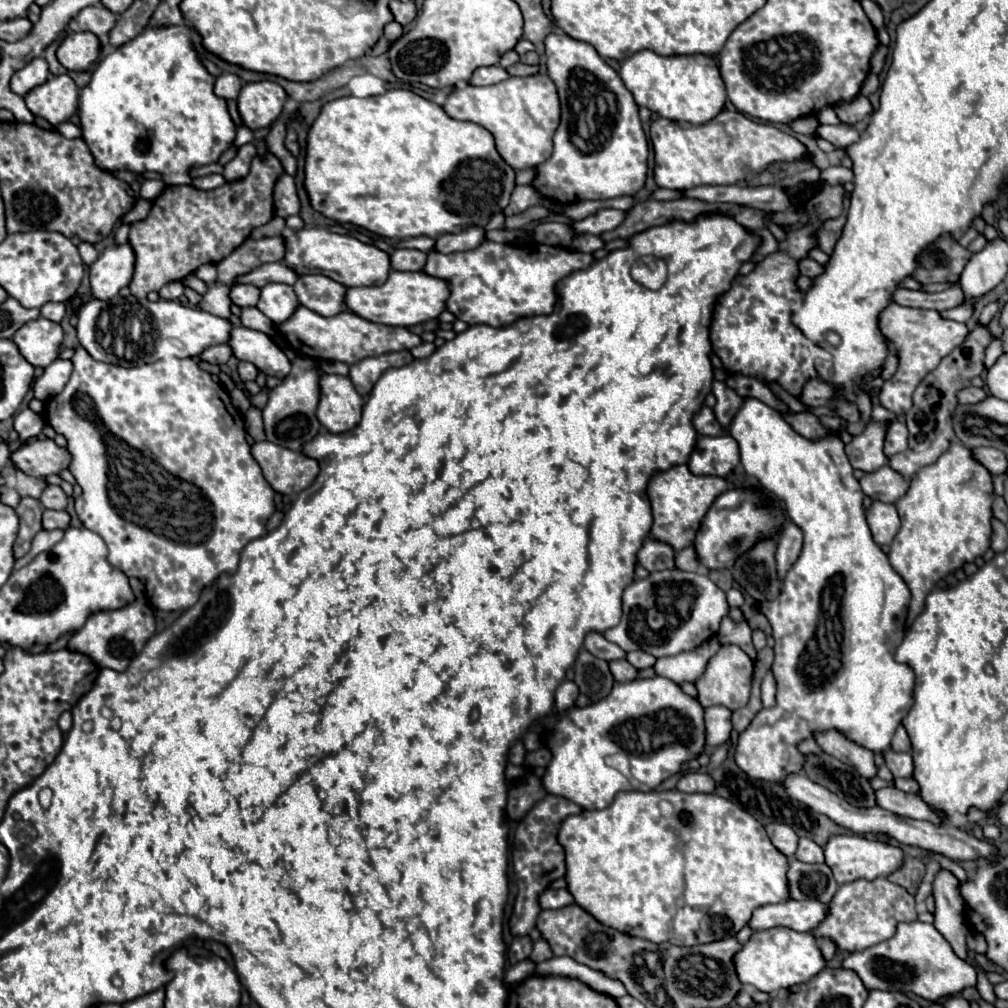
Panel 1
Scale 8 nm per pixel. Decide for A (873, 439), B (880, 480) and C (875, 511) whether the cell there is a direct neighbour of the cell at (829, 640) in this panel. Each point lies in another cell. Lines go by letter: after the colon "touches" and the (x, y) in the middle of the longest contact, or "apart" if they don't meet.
A: touches (847, 456)
B: touches (860, 488)
C: touches (870, 530)

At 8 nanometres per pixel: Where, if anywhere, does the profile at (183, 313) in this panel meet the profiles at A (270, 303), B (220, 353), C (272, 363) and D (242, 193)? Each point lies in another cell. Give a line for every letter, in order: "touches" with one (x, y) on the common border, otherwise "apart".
A: apart
B: touches (210, 347)
C: touches (229, 334)
D: touches (139, 297)

